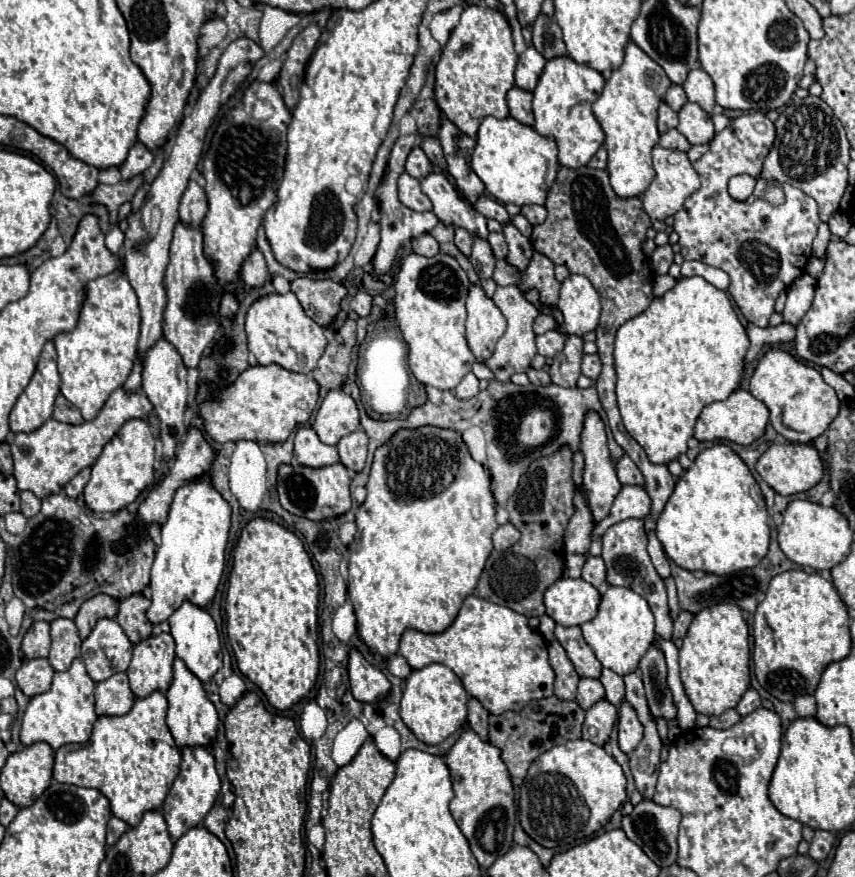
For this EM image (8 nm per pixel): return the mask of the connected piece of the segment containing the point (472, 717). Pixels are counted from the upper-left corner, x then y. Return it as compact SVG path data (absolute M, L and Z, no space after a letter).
M476 698L468 702L468 724L482 740L488 740L488 712Z

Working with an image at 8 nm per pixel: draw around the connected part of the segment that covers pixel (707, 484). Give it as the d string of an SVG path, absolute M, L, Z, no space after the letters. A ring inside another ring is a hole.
M714 444L696 456L694 466L684 470L682 478L676 482L674 494L664 506L664 512L656 524L656 536L662 542L666 556L690 572L702 570L706 574L726 576L730 572L754 568L766 556L770 544L770 528L765 500L752 472L732 448L726 444Z

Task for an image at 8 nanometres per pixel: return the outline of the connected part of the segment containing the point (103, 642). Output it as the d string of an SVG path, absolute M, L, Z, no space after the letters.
M98 620L92 634L82 642L82 662L94 682L102 682L118 672L126 672L130 658L132 642L116 620Z

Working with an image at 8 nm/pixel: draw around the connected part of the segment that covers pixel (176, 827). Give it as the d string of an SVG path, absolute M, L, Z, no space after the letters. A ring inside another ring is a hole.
M200 746L184 748L180 774L176 776L176 780L164 800L164 806L162 806L162 814L168 824L170 836L176 840L178 836L184 836L190 828L198 826L202 822L202 818L210 812L210 808L216 804L218 792L220 792L220 778L214 768L214 756L206 748L200 748Z

